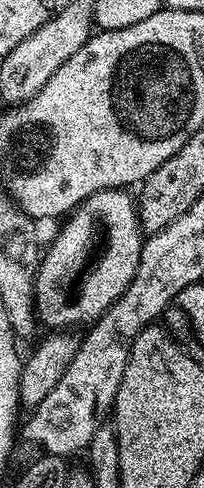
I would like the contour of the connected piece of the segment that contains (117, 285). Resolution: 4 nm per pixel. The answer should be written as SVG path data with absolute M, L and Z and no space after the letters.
M121 188L94 192L60 224L63 225L60 226L55 241L48 248L46 245L42 253L35 275L35 315L38 323L42 327L44 324L47 330L83 330L99 320L101 314L105 314L105 310L109 310L109 306L113 306L113 302L125 294L129 282L133 282L145 233L139 225L136 197Z

